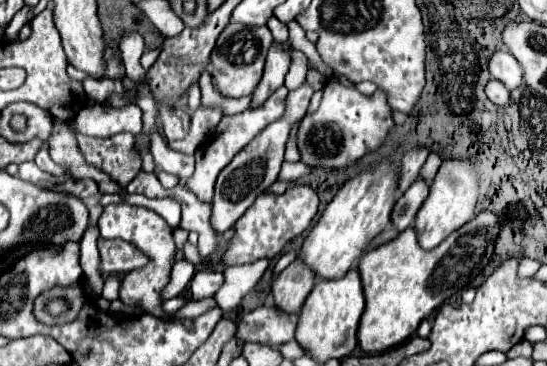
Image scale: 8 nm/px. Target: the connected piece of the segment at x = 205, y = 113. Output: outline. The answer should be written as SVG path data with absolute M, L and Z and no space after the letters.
M199 106L193 114L191 114L191 128L189 134L181 140L171 140L169 146L173 146L175 150L181 150L185 154L195 154L207 140L207 136L215 130L215 126L219 124L219 120L223 118L223 110L217 106Z

